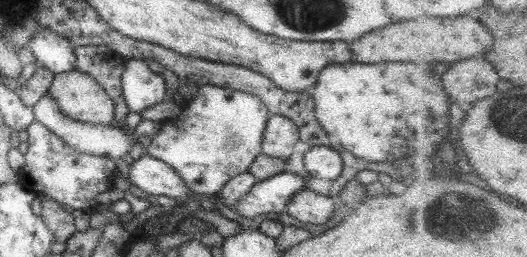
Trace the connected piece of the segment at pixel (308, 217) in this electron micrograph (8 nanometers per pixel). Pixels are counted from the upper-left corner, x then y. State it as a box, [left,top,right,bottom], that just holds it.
[284,188,334,224]

